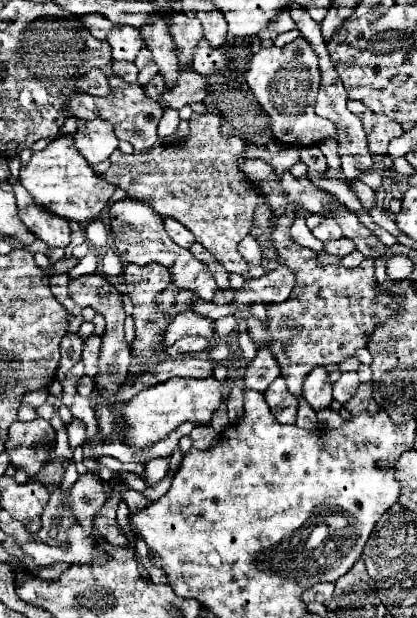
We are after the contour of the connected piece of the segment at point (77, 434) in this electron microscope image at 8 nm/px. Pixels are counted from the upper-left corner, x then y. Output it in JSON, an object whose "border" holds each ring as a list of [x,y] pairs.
{"border":[[[76,420],[74,424],[68,426],[68,438],[70,438],[70,446],[78,446],[82,444],[82,440],[86,438],[86,432],[84,432],[84,426],[80,426],[80,420]]]}

